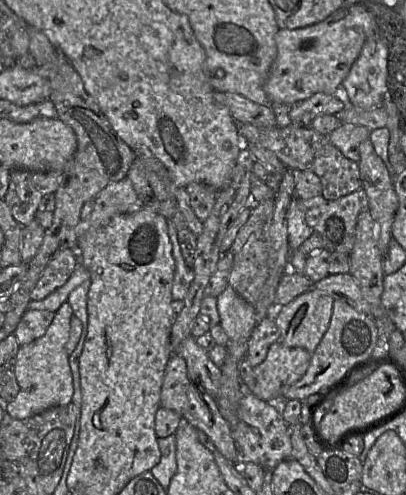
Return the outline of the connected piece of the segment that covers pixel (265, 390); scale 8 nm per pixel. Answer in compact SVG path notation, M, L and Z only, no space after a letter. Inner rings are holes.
M276 341L270 346L264 361L253 367L255 383L252 388L249 388L250 392L258 399L275 405L279 409L287 400L282 396L283 391L305 374L312 354L303 348L287 347L280 341Z

